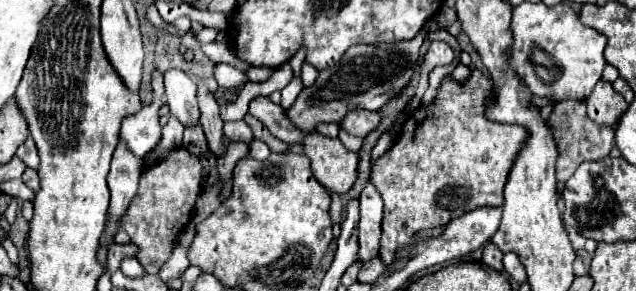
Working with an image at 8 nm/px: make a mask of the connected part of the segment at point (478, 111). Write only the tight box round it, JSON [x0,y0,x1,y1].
[370,70,528,262]

